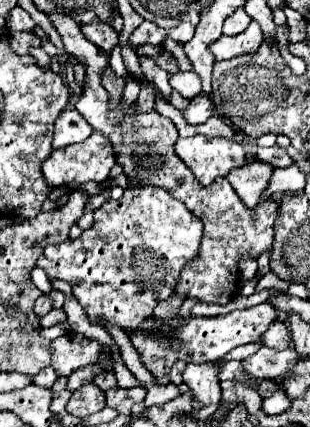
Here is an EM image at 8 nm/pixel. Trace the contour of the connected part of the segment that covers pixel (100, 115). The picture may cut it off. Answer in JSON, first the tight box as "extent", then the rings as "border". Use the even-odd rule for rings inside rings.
{"extent":[49,17,279,305],"border":[[[49,17],[57,27],[63,47],[69,55],[85,65],[85,87],[79,97],[75,109],[89,121],[89,125],[109,139],[117,163],[123,167],[127,181],[131,187],[161,187],[169,191],[175,199],[185,203],[185,207],[203,221],[203,239],[195,261],[185,265],[175,295],[185,295],[185,299],[199,299],[205,303],[227,305],[231,295],[239,291],[239,259],[243,255],[251,255],[257,259],[261,253],[269,253],[273,245],[273,223],[279,217],[277,201],[267,197],[255,209],[249,209],[227,179],[215,181],[215,185],[203,187],[195,179],[195,175],[183,165],[183,161],[173,151],[173,143],[177,141],[177,127],[169,117],[163,117],[157,111],[135,113],[137,103],[123,107],[123,99],[111,107],[111,97],[101,85],[101,77],[109,67],[109,59],[103,49],[95,43],[87,41],[79,29],[79,25],[71,19]]]}

